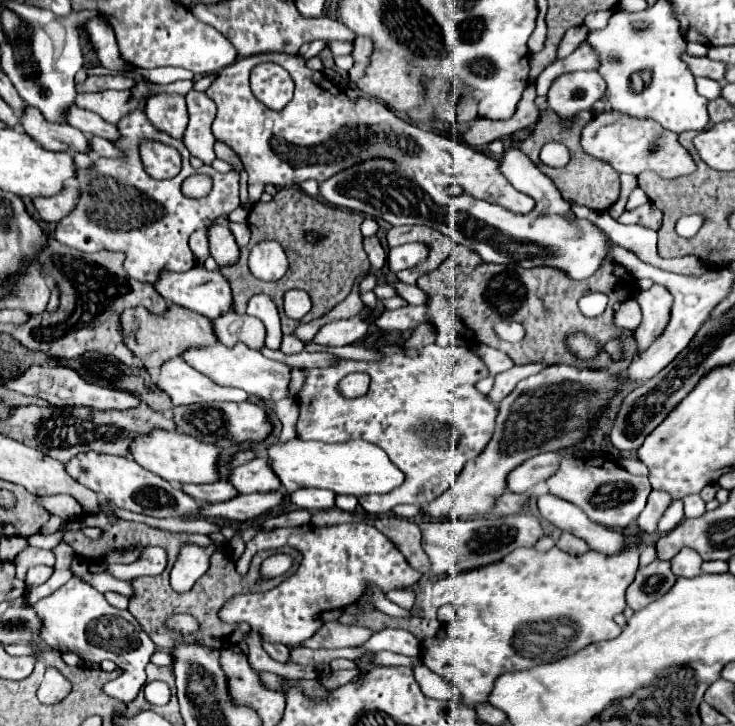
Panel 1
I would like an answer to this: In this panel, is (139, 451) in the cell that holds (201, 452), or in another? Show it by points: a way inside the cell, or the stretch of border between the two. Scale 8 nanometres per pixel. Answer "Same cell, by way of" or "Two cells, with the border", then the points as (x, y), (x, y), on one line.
Same cell, by way of (173, 451)

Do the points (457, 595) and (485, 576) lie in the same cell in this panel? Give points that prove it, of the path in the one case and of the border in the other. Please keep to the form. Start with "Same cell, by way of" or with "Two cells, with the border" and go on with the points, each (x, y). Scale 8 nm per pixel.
Same cell, by way of (470, 583)

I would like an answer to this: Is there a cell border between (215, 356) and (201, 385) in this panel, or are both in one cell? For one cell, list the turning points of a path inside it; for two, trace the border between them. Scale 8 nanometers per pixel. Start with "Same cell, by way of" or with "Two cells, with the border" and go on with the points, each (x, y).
Two cells, with the border (182, 356), (188, 365), (209, 377), (214, 383), (243, 389), (249, 394)

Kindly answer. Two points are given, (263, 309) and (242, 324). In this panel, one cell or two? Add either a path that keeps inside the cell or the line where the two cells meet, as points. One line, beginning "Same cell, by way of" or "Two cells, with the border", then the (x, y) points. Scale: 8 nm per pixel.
Two cells, with the border (245, 314), (257, 317), (264, 324), (264, 327), (266, 328), (265, 346)

